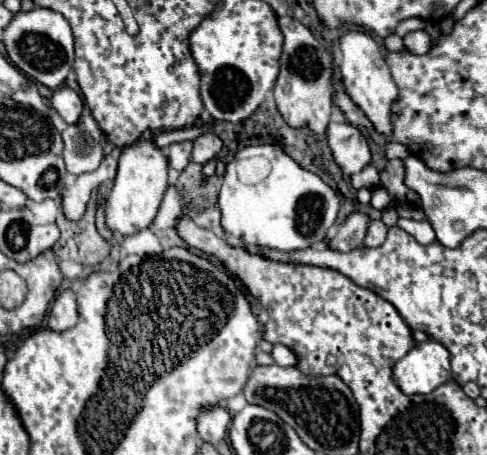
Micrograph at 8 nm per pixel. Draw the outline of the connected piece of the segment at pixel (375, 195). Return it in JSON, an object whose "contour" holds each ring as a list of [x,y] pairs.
{"contour":[[[383,187],[371,189],[371,207],[383,211],[389,203],[391,203],[391,197],[389,197],[389,193],[387,193]]]}

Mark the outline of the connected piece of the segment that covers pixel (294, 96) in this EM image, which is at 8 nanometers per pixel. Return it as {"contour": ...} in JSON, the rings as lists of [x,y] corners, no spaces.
{"contour":[[[279,17],[279,29],[283,33],[283,55],[281,71],[275,83],[275,103],[283,119],[293,127],[307,127],[317,135],[323,135],[329,125],[333,109],[333,59],[325,41],[317,39],[305,25],[295,17]]]}

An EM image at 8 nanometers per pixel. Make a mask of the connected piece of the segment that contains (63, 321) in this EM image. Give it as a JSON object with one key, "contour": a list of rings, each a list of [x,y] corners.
{"contour":[[[65,289],[53,301],[53,307],[49,313],[49,329],[65,331],[65,329],[71,329],[75,323],[77,323],[75,293],[71,289]]]}

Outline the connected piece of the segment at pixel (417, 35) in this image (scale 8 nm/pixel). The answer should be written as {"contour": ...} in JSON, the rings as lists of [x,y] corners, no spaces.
{"contour":[[[411,31],[403,37],[405,47],[417,55],[423,55],[431,47],[431,37],[425,31]]]}

